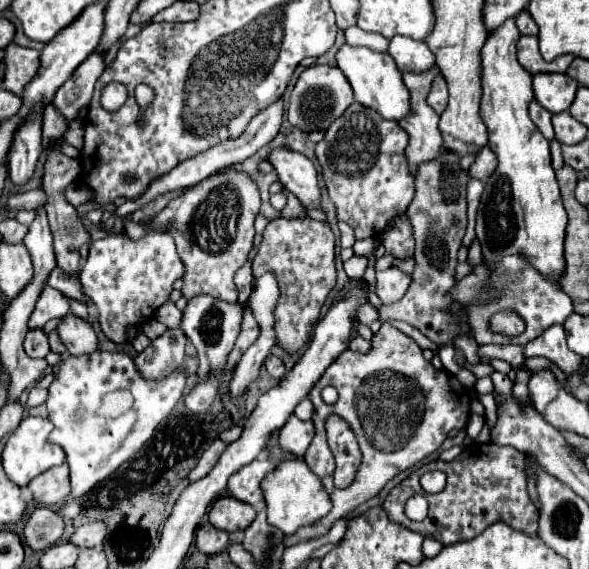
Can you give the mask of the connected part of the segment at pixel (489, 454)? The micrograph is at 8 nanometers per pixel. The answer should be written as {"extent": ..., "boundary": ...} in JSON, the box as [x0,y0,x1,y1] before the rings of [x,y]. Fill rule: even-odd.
{"extent":[382,442,538,546],"boundary":[[[492,442],[478,444],[464,448],[452,462],[434,460],[418,470],[414,470],[402,484],[398,484],[388,498],[384,500],[382,508],[386,510],[390,522],[400,524],[408,530],[420,532],[426,538],[434,538],[444,546],[472,540],[482,534],[494,522],[506,522],[514,530],[536,534],[538,530],[538,508],[534,506],[532,498],[528,498],[528,476],[526,476],[526,456],[512,446],[496,446]],[[430,470],[442,470],[448,476],[446,488],[438,494],[426,494],[420,486],[420,476]],[[422,494],[430,502],[428,516],[422,522],[412,522],[404,514],[404,502],[414,496]]]}

